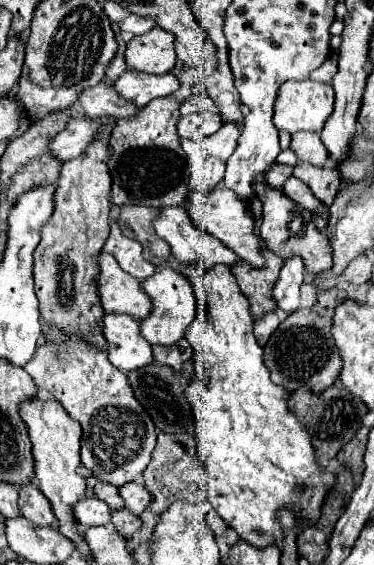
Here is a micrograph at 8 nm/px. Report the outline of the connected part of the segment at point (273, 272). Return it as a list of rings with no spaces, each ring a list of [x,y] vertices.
[[[263,247],[263,255],[267,261],[267,267],[263,269],[249,267],[245,261],[237,263],[237,267],[231,267],[231,273],[235,275],[243,295],[249,299],[249,311],[255,319],[261,319],[263,315],[279,309],[273,299],[273,287],[283,267],[283,257],[265,247]]]

